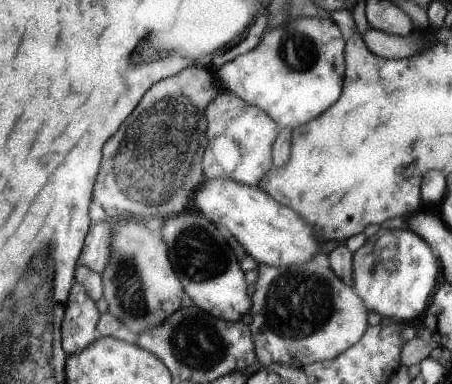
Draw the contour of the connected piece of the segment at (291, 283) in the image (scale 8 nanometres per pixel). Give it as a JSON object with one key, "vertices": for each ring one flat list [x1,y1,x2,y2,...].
{"vertices":[[312,259,304,264,280,266,264,265,257,271,259,276,254,283,257,289,253,292,253,322,250,328,254,345,257,346,259,363,265,366,274,363,305,368,321,360,335,359,335,356,342,355,365,335,369,327,369,310,365,302,353,286,346,284,324,260]]}

